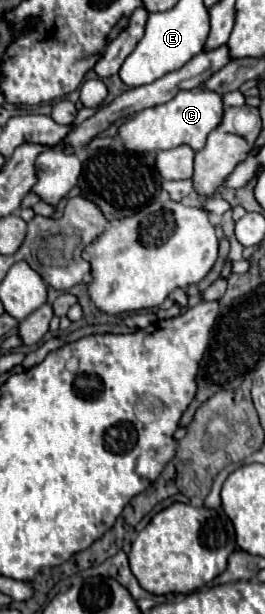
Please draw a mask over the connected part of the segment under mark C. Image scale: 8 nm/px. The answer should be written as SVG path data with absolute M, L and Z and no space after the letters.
M205 86L193 90L179 90L179 94L173 100L131 114L119 126L117 138L131 152L159 152L181 144L187 144L197 152L205 146L209 132L221 124L223 112L225 112L223 94L207 90Z

